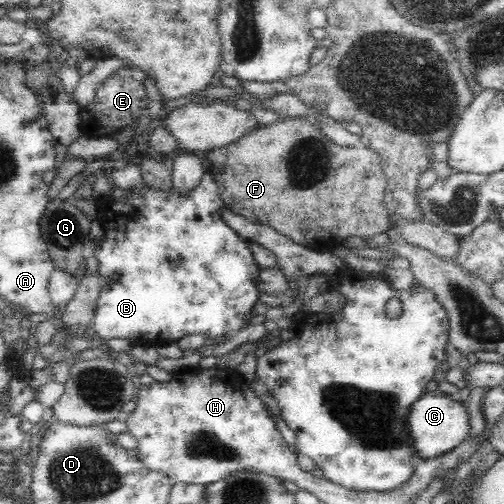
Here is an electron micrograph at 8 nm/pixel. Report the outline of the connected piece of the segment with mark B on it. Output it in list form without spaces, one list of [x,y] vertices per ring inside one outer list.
[[[206,170],[203,178],[197,183],[196,187],[193,187],[188,191],[178,191],[173,186],[172,189],[164,190],[159,187],[152,187],[146,182],[140,187],[133,187],[127,189],[128,192],[122,196],[122,201],[117,204],[117,200],[114,196],[106,196],[93,198],[96,204],[99,204],[103,219],[101,220],[104,235],[100,239],[100,244],[94,246],[88,245],[88,253],[93,254],[98,259],[97,273],[100,277],[107,280],[111,275],[119,273],[119,281],[109,284],[105,282],[101,287],[99,293],[99,300],[95,310],[95,317],[93,320],[93,327],[102,339],[122,339],[133,340],[135,343],[143,343],[149,345],[158,345],[172,343],[182,337],[188,335],[197,334],[204,337],[204,342],[216,342],[216,340],[222,340],[222,342],[228,342],[232,336],[237,332],[240,332],[242,328],[246,328],[252,320],[252,308],[254,304],[260,301],[260,273],[262,268],[256,257],[253,255],[250,248],[250,241],[246,238],[242,238],[236,230],[228,226],[228,223],[224,221],[224,212],[227,211],[223,200],[219,197],[217,189],[217,183],[213,178],[213,175]]]

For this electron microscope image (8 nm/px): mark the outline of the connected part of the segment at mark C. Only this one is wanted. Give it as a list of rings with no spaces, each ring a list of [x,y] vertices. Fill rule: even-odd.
[[[442,391],[425,392],[412,405],[409,419],[410,431],[421,458],[428,459],[444,454],[456,448],[466,437],[470,436],[470,416],[457,396],[448,395]]]

